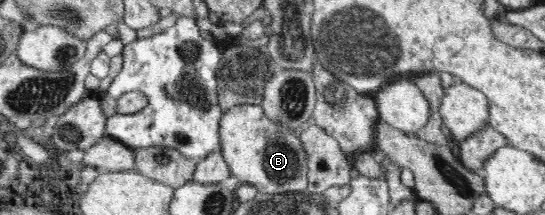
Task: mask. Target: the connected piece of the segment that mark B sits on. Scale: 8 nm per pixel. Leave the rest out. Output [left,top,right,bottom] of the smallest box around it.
[217,105,308,194]

